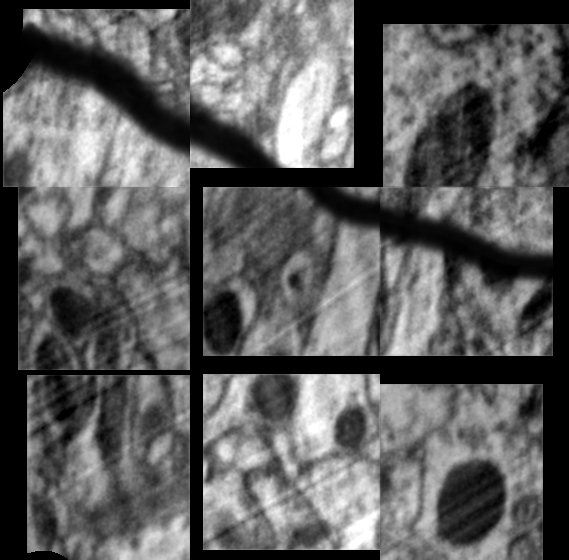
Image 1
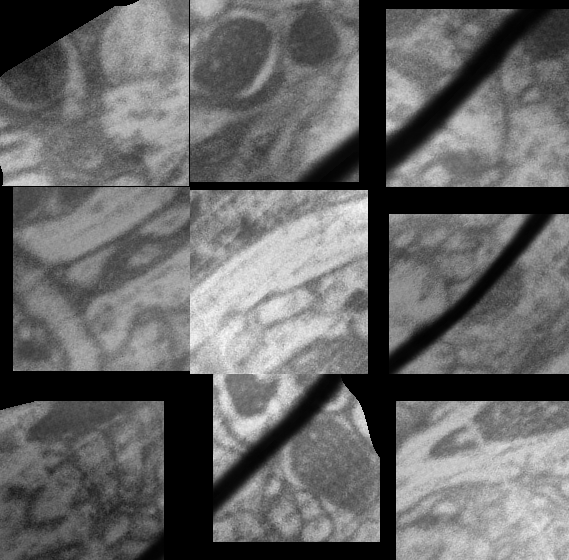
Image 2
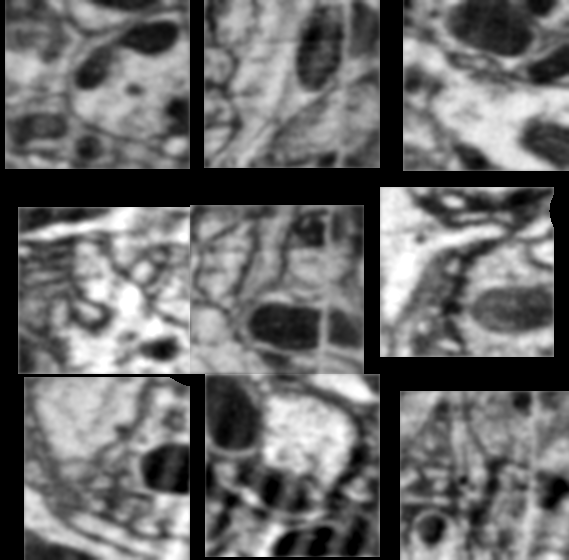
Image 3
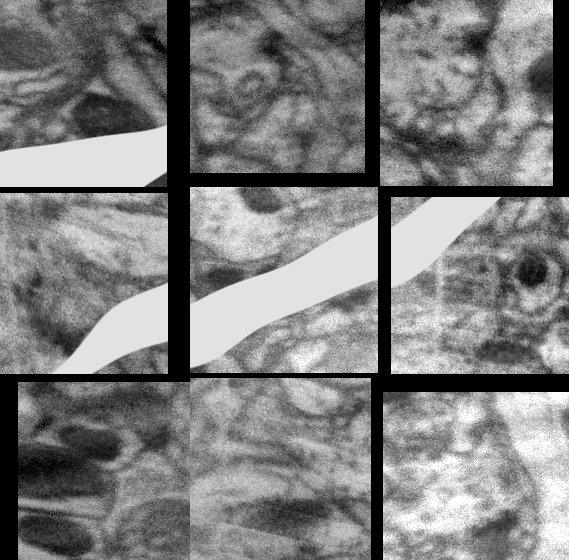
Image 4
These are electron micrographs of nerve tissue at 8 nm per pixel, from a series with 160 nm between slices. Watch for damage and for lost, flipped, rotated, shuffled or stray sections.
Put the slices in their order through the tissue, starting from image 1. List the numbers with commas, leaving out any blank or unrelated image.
1, 2, 4, 3

